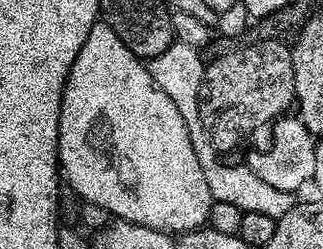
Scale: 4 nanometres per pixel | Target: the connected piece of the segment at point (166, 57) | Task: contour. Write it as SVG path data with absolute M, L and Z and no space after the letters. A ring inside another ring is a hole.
M176 40L170 41L169 46L159 52L159 56L148 59L147 62L155 84L159 84L159 88L163 88L167 96L171 96L171 104L179 108L179 116L183 116L183 124L187 124L187 136L191 136L191 148L195 148L195 157L203 168L203 176L207 180L207 188L211 188L213 201L233 204L242 214L263 212L263 216L282 218L290 208L297 205L299 198L296 193L271 188L271 184L259 180L259 176L255 176L255 172L247 164L228 166L225 162L217 162L219 152L211 144L203 128L203 120L199 120L199 103L196 102L197 83L202 79L204 64L202 51L191 48L191 44L183 44Z

